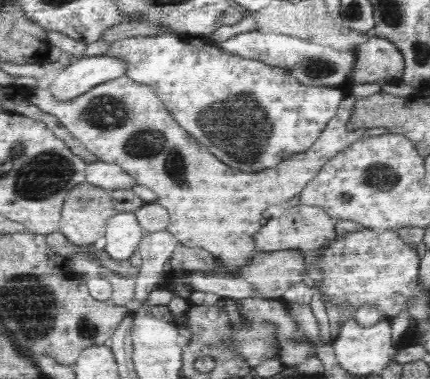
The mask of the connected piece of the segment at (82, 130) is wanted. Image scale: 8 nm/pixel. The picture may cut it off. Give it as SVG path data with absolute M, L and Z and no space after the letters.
M127 76L104 81L67 101L55 99L48 88L36 87L31 90L29 101L45 113L57 117L60 124L67 128L73 137L81 140L83 145L95 154L97 160L115 163L123 171L129 173L138 182L138 185L151 189L159 197L158 203L167 209L170 216L167 229L177 238L178 243L187 248L199 247L207 251L215 260L218 260L222 267L222 270L209 272L220 272L231 277L238 277L235 275L235 271L249 265L249 261L259 253L253 235L257 235L257 231L261 229L263 212L269 206L282 205L283 202L299 196L309 181L313 180L330 159L363 138L366 130L361 128L353 131L346 128L357 101L357 97L348 93L337 108L335 117L329 121L325 129L321 131L321 135L317 137L317 141L309 149L281 161L279 165L275 165L269 171L247 175L247 173L227 167L217 157L213 157L203 145L199 145L195 139L191 139L191 135L187 131L183 131L177 121L173 121L173 116L157 97L153 88L137 83Z

